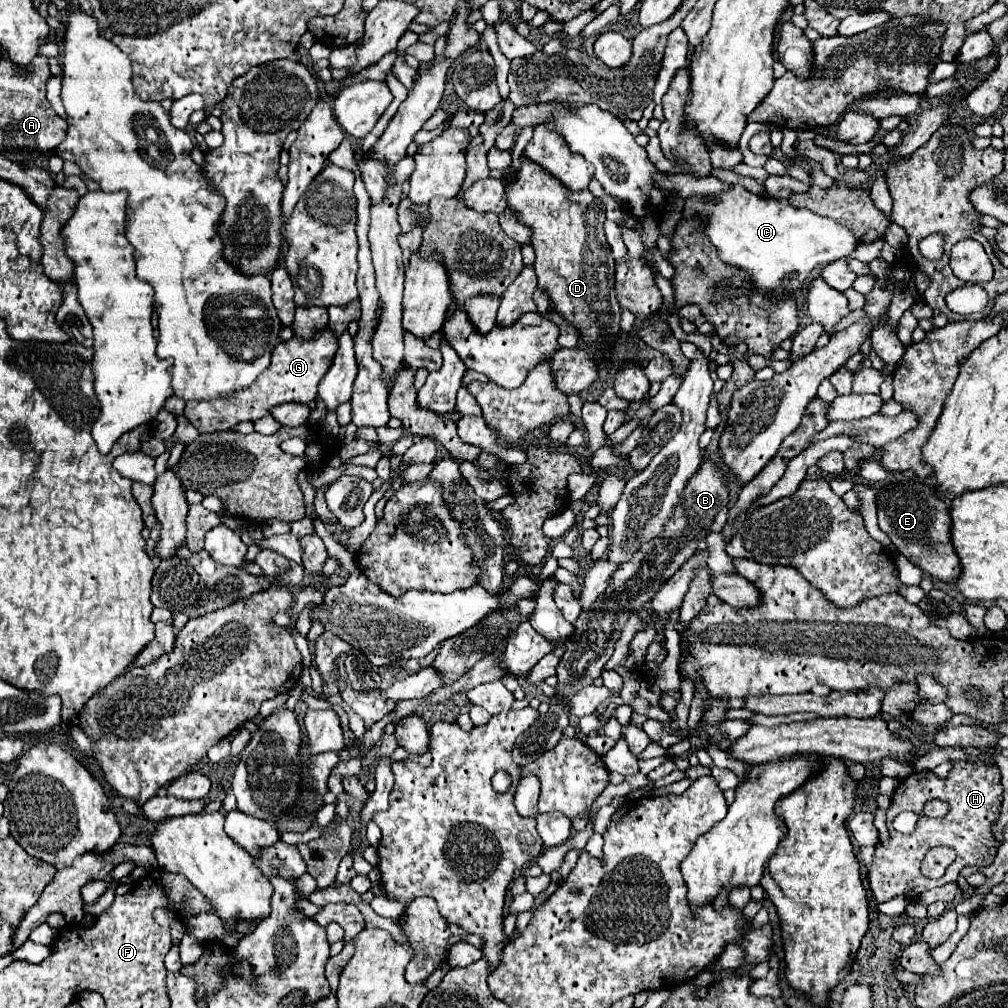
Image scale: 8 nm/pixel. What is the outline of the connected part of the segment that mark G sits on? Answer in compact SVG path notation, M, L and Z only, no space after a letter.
M325 329L317 337L305 341L299 337L293 337L285 343L279 343L271 355L271 365L257 381L243 391L235 391L227 399L217 401L189 401L185 407L185 417L191 421L191 425L199 433L215 433L215 431L229 431L241 421L257 421L275 405L281 405L283 401L295 401L305 399L305 403L313 401L317 397L317 385L329 371L329 365L333 363L337 351L337 337Z

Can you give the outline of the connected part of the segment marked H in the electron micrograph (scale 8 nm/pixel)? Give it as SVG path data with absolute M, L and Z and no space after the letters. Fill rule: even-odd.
M955 761L947 779L939 779L933 771L921 771L899 781L891 799L891 807L887 811L887 827L889 827L891 839L889 839L889 845L877 845L875 859L869 871L869 885L879 903L895 895L905 895L907 899L915 901L923 891L941 887L945 883L955 883L963 867L967 865L983 867L993 861L997 843L993 841L991 825L995 823L1001 809L1003 787L1001 787L999 767L997 765L985 767L985 765L987 763L983 761L975 761L975 763ZM933 799L939 799L949 805L949 813L945 817L935 819L935 817L923 815L925 805ZM903 811L913 811L919 817L915 831L909 835L899 833L893 827L893 819ZM939 845L953 847L957 851L957 859L941 879L929 879L921 873L921 863L927 851Z

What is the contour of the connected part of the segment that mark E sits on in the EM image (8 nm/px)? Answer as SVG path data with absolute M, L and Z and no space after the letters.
M913 477L909 481L883 485L877 497L877 513L879 527L889 535L899 553L903 553L911 563L939 581L957 581L961 575L961 563L951 541L953 521L949 517L949 507L939 499L935 487L929 481Z

